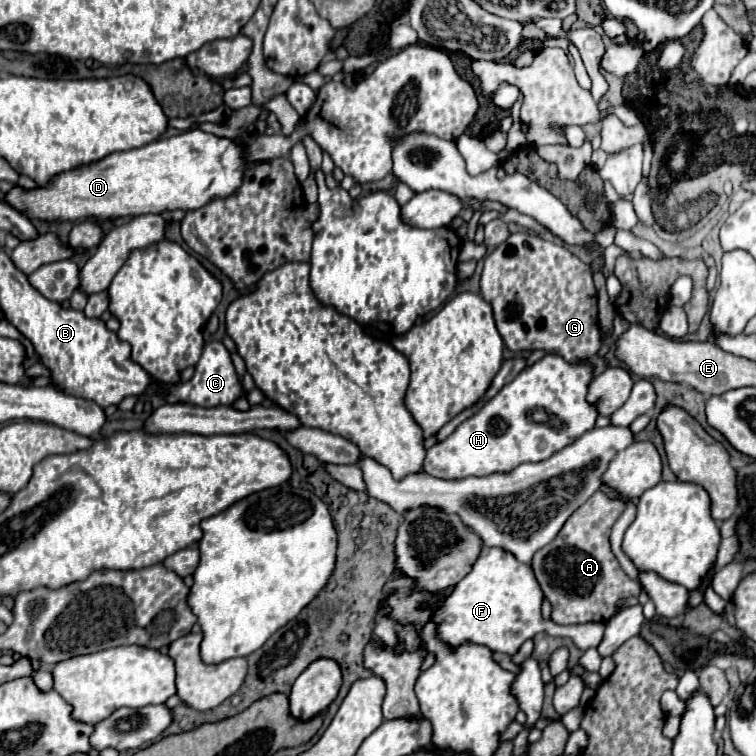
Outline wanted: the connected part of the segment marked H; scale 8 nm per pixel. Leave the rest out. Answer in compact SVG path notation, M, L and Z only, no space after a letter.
M546 354L542 360L526 366L446 440L436 442L426 454L424 472L442 476L442 480L464 480L470 476L490 476L490 472L512 472L518 464L550 458L594 428L600 416L598 406L586 400L592 378L592 364L572 364L558 354Z

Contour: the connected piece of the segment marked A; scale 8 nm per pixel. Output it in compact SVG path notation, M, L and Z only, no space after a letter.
M598 490L566 520L562 532L534 554L532 568L546 600L552 604L552 622L562 626L608 622L618 614L620 600L640 594L640 584L620 568L610 550L610 528L622 512L624 504L620 500L610 500Z

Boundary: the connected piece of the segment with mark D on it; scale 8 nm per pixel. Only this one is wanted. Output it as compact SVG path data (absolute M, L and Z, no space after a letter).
M256 120L248 130L232 140L208 134L200 128L180 132L172 138L150 142L142 148L116 152L100 162L56 176L50 186L38 190L14 188L6 194L6 202L30 218L46 222L96 218L110 220L118 216L162 214L166 210L198 210L214 198L228 198L242 186L244 174L266 160L248 160L248 146L256 136L264 134L266 120Z

